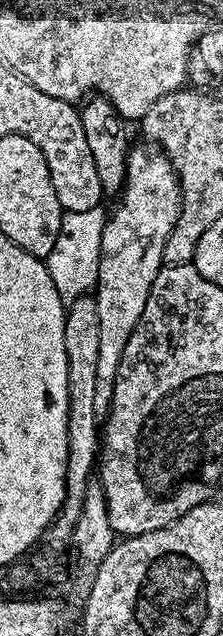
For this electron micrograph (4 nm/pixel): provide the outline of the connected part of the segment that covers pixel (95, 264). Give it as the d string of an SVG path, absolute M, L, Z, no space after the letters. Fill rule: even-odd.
M102 206L84 209L81 213L64 211L57 242L53 253L45 260L49 277L62 297L64 304L70 305L74 299L94 292L99 281L99 254L101 253L101 233L107 224L108 212Z

